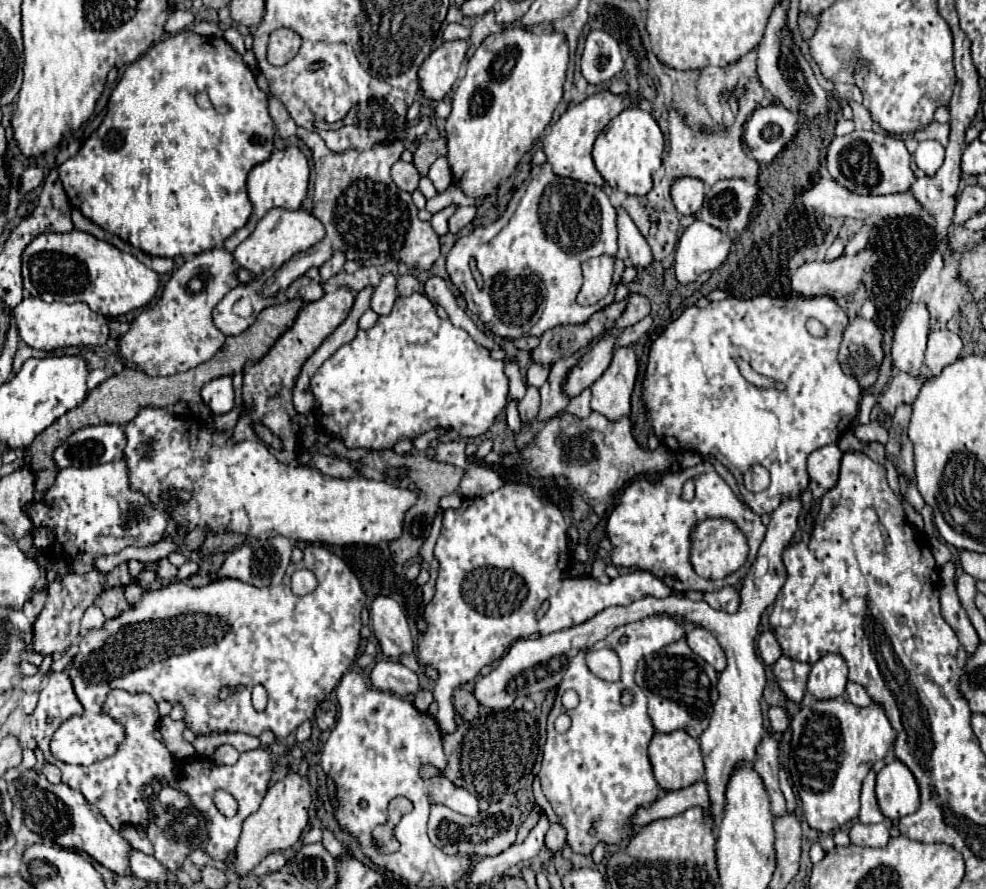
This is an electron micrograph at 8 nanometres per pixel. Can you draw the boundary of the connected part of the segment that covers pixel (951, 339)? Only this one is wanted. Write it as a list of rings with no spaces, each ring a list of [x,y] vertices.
[[[937,329],[929,333],[927,351],[925,351],[925,365],[929,367],[931,375],[941,375],[949,363],[955,363],[961,357],[963,343],[957,333],[949,329]]]

